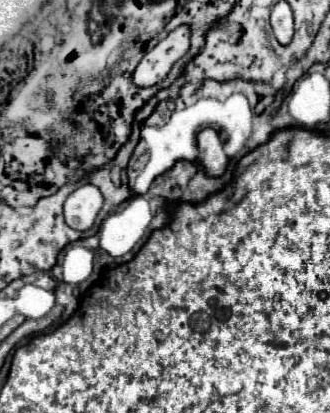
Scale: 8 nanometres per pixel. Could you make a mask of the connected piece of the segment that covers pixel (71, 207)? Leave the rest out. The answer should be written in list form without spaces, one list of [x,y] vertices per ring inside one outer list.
[[[85,183],[77,187],[65,201],[67,225],[77,231],[87,231],[93,225],[101,205],[103,205],[103,195],[95,185]]]

